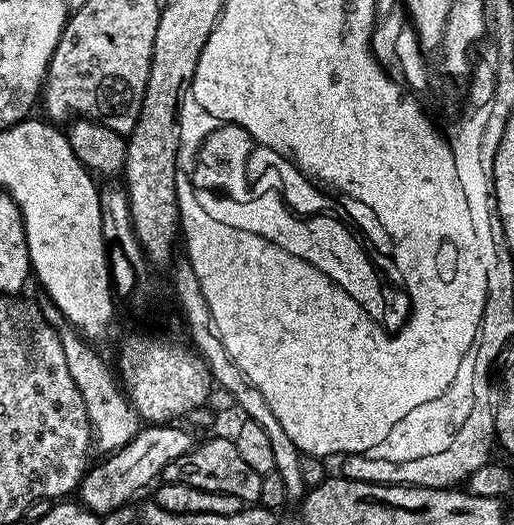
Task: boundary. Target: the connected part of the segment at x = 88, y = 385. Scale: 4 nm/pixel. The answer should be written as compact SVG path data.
M46 296L40 300L41 302L38 301L37 304L39 312L57 333L61 348L65 353L65 362L68 363L69 374L72 375L77 390L81 392L82 401L85 402L86 413L90 418L94 447L103 451L103 454L110 454L123 448L141 431L141 421L135 408L132 407L130 400L117 385L112 369L110 372L102 358L93 352L92 348L94 347L68 323L64 315L57 310L55 303Z

